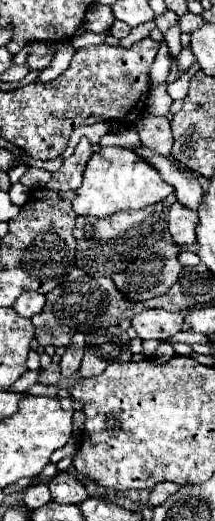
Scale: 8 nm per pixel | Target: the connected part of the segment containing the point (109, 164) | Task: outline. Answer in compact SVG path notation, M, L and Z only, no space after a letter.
M99 147L87 163L83 183L77 189L77 197L73 199L73 211L77 215L109 217L117 211L143 209L153 205L173 191L175 189L161 179L161 173L133 151L123 147Z

